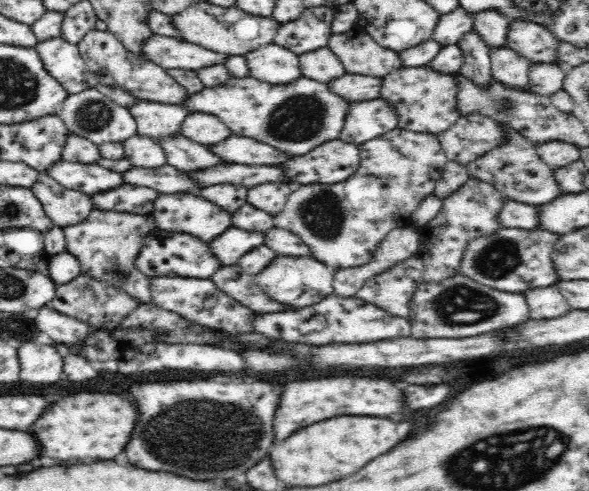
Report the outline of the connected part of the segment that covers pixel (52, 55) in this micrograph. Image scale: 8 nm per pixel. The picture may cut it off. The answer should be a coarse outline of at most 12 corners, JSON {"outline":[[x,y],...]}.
{"outline":[[57,37],[35,49],[67,95],[96,87],[75,44]]}

